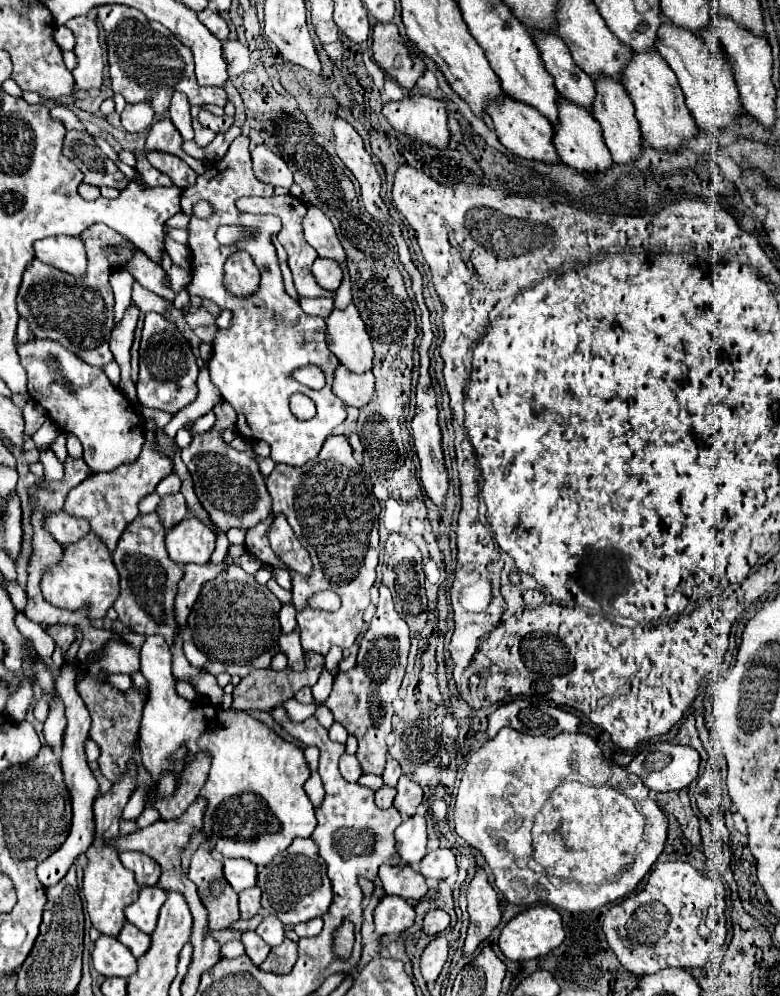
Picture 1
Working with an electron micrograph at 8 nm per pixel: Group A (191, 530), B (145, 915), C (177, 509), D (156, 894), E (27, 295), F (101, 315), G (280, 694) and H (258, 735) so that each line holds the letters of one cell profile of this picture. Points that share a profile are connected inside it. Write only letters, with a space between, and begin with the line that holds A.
A
B D
C
E F
G
H

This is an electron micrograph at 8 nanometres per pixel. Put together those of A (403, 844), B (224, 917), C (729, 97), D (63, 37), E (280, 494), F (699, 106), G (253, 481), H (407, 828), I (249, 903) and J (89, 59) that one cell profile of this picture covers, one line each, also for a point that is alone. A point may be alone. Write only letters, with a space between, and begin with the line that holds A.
A H
B
C F
D
E
G
I
J

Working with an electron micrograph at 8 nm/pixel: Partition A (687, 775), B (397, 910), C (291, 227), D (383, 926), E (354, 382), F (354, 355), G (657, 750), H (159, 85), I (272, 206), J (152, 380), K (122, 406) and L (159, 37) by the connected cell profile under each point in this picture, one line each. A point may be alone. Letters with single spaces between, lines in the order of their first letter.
A G
B D
C I
E
F
H L
J
K

